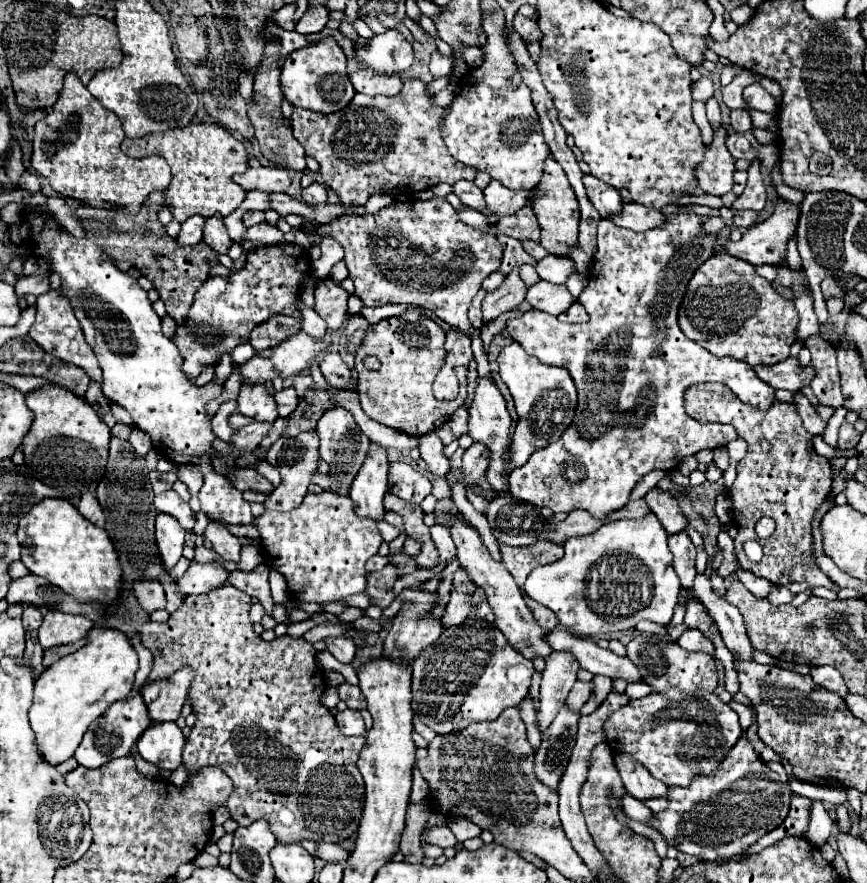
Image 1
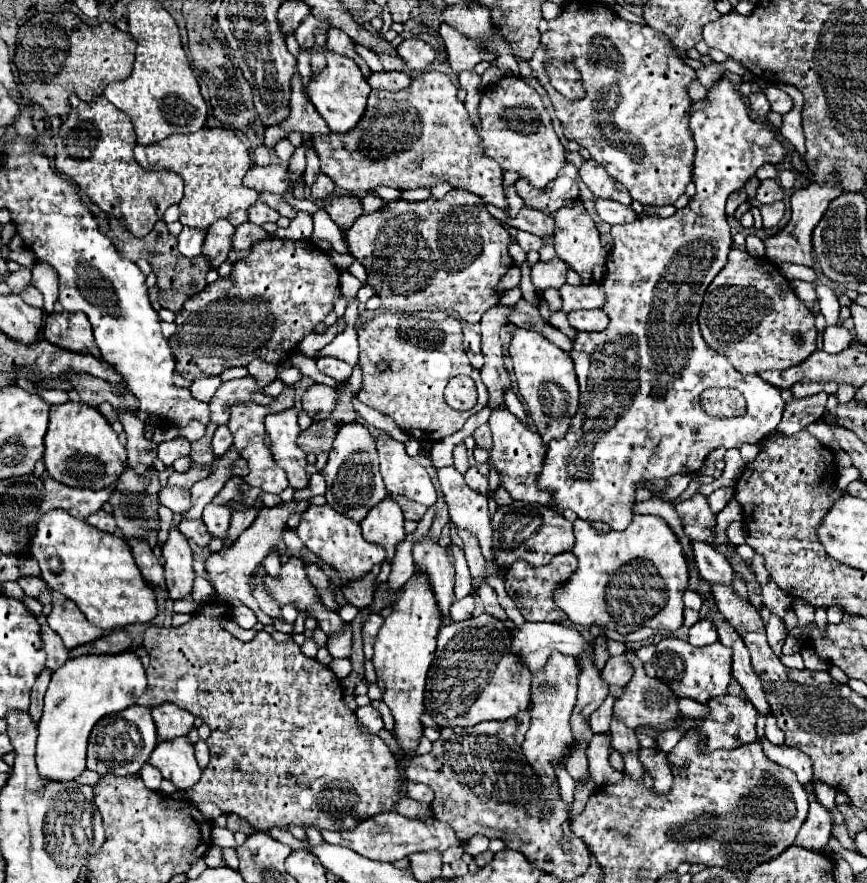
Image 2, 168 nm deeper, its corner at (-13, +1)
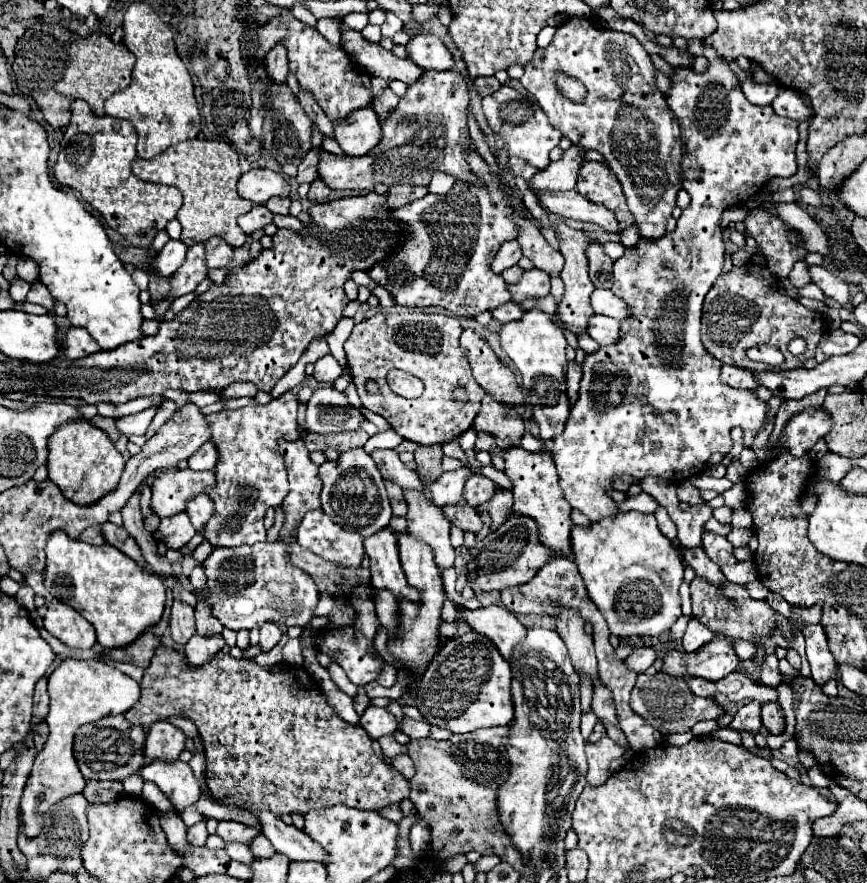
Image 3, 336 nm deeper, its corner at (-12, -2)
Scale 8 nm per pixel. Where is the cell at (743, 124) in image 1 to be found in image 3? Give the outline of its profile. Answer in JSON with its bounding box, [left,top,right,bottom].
[742,77,778,105]

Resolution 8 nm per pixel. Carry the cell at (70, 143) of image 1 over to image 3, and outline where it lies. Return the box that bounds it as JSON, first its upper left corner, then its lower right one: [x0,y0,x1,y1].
[54,99,183,247]

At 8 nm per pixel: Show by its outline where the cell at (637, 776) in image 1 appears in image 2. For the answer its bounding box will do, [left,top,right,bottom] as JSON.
[611,722,641,754]

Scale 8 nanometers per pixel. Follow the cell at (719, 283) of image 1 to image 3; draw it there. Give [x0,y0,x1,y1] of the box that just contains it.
[702,255,828,371]

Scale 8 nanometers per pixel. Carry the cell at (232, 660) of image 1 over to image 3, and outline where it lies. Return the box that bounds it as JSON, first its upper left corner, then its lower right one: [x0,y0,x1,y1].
[124,647,410,817]

